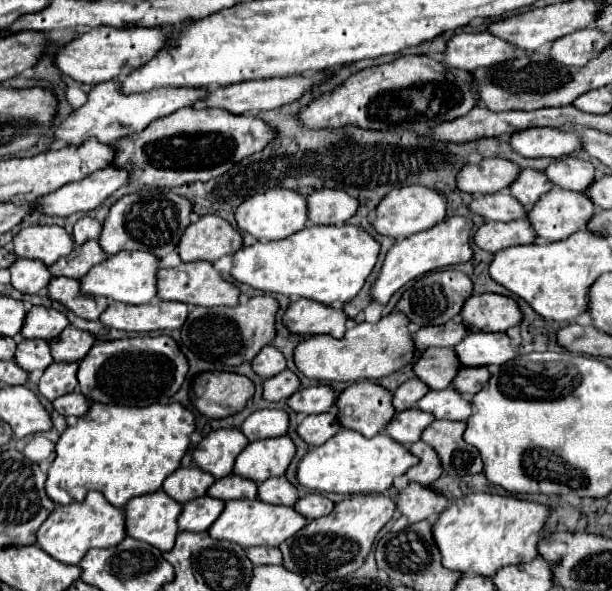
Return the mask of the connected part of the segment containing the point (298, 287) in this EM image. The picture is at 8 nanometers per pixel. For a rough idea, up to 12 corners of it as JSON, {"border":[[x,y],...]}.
{"border":[[312,225],[234,255],[232,277],[324,305],[352,301],[380,243]]}

